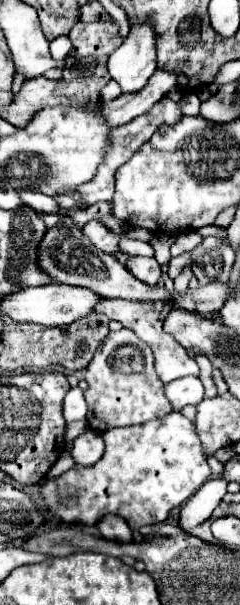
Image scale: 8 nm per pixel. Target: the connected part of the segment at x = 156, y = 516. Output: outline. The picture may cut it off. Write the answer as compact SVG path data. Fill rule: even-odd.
M187 376L165 384L165 395L171 402L171 414L151 420L147 424L137 424L131 428L111 428L105 432L105 456L99 464L93 466L73 466L63 472L59 478L45 478L39 496L43 498L45 510L59 518L65 524L97 524L105 514L117 514L125 518L133 530L139 530L147 524L161 524L169 518L169 510L181 506L189 496L197 492L197 488L209 480L211 468L207 458L203 456L203 448L199 444L199 436L189 418L181 414L186 405L197 405L204 397L204 387L198 377Z

